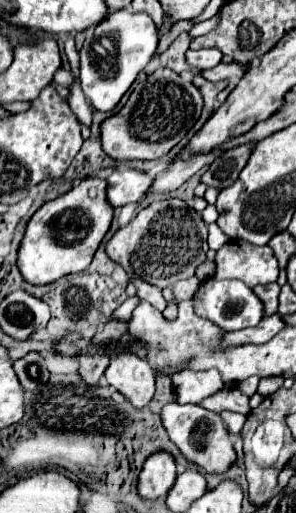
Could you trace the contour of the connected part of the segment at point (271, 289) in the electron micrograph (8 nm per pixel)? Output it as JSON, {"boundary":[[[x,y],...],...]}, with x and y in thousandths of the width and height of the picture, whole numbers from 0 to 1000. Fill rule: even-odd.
{"boundary":[[[919,550],[919,554],[892,554],[892,558],[858,558],[851,565],[858,565],[858,573],[865,573],[865,577],[885,585],[885,593],[892,593],[892,616],[932,612],[932,596],[939,596],[932,581],[939,581],[946,558],[939,558],[932,550]]]}

